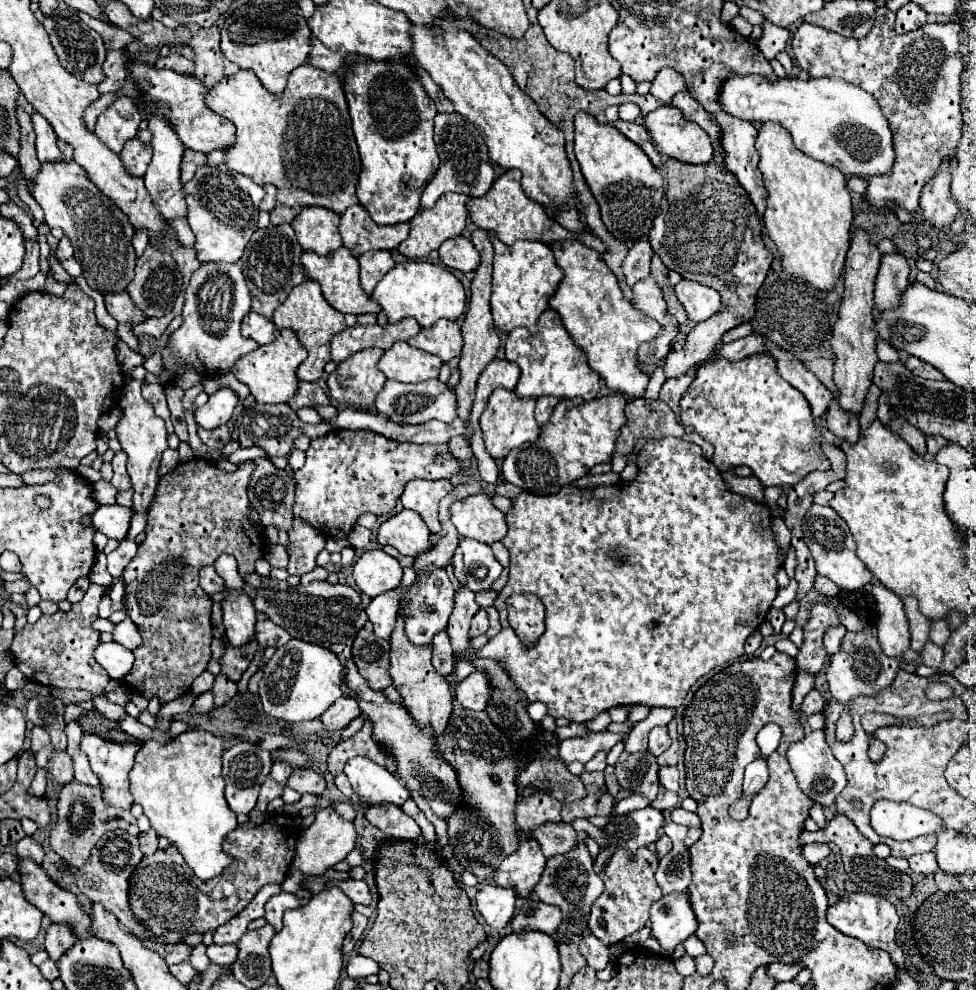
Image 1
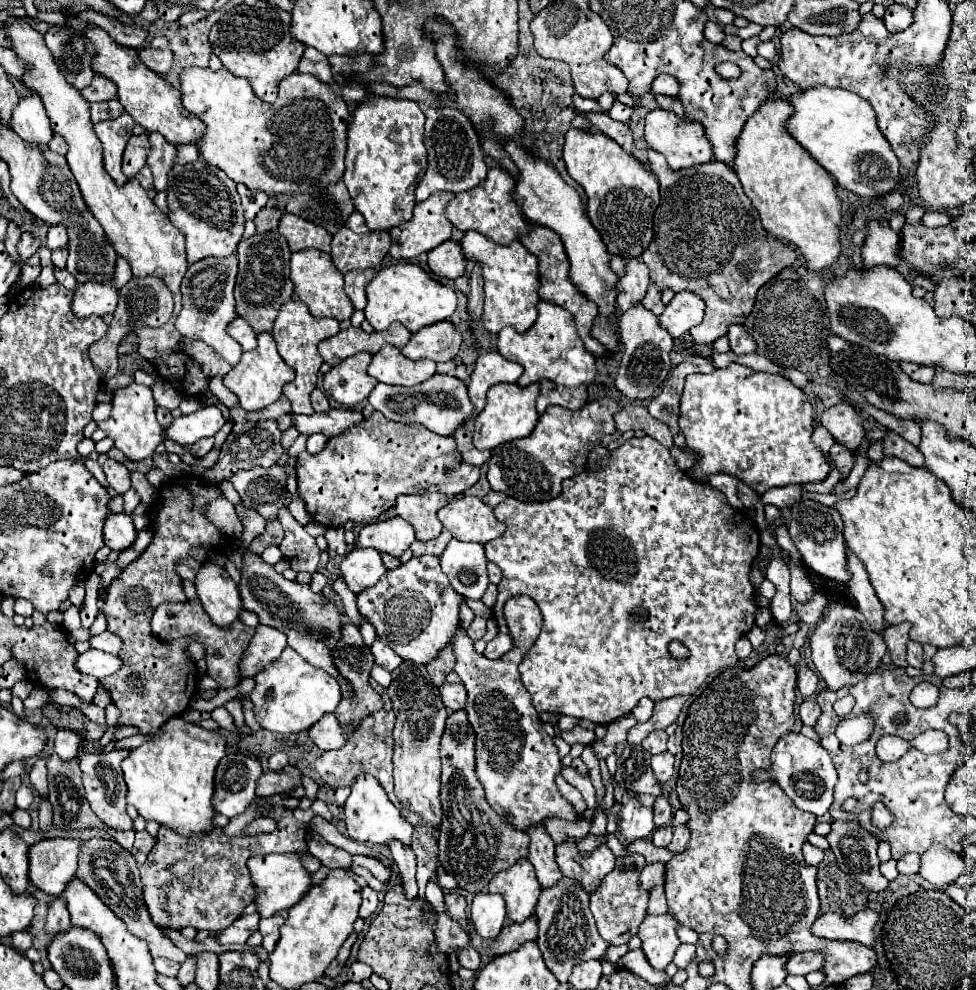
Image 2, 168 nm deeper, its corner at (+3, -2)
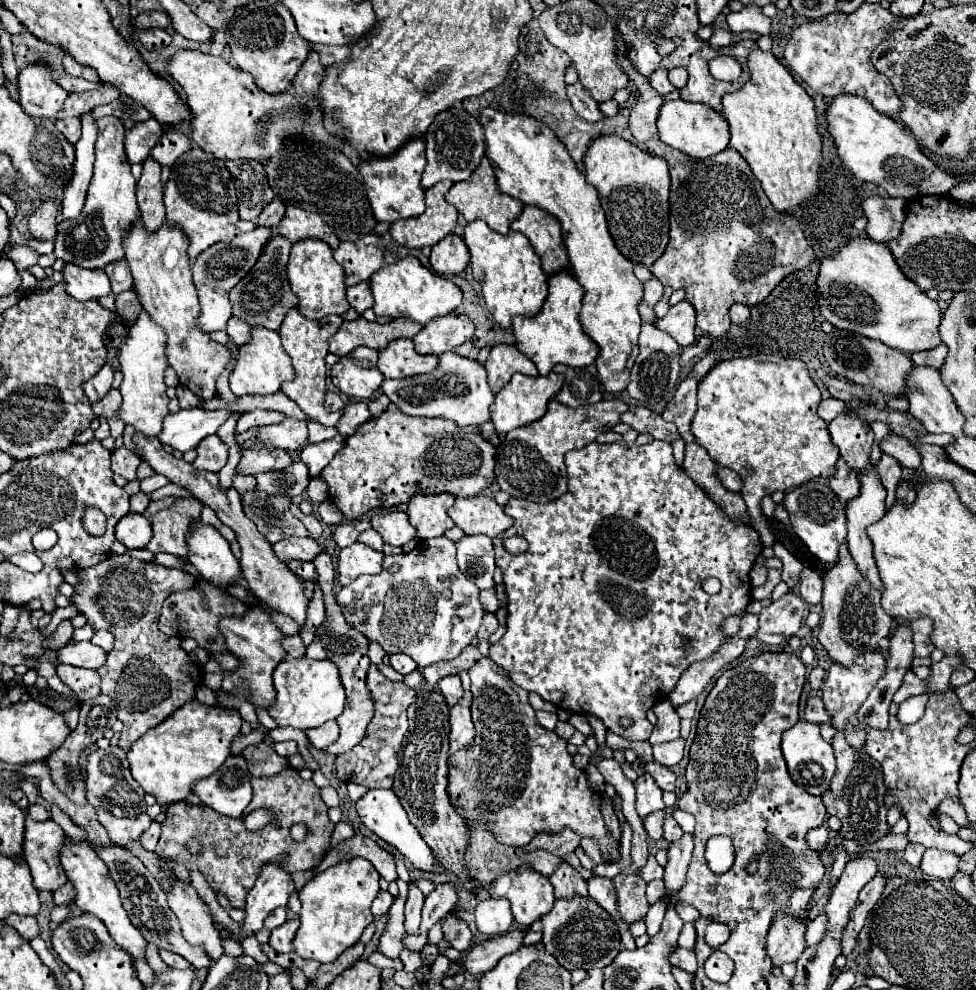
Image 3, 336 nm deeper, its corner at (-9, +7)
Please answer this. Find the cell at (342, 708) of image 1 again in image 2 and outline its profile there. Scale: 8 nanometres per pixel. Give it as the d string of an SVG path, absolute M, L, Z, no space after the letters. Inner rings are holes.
M334 713L324 715L316 725L312 725L308 729L308 737L320 751L334 751L346 743L346 735L342 733Z

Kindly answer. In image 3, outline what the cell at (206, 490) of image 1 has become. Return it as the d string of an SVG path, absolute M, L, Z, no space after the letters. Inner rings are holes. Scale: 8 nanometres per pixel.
M126 554L114 556L114 562L106 560L82 570L78 576L82 582L76 586L74 604L88 618L88 624L116 634L116 646L98 674L102 678L102 694L116 702L118 720L124 722L120 746L128 752L130 746L150 728L158 726L174 710L194 700L196 688L202 682L202 670L180 646L180 638L168 638L158 630L162 602L172 592L190 590L196 584L196 578L152 562L144 564L142 572L128 572Z

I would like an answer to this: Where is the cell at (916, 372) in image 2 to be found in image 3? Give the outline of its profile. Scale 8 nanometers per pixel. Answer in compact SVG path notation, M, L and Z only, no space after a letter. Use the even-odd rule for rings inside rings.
M944 344L932 348L932 350L924 350L924 352L914 352L910 358L916 366L930 366L930 368L940 368L944 364L944 358L946 358L946 352L948 348Z

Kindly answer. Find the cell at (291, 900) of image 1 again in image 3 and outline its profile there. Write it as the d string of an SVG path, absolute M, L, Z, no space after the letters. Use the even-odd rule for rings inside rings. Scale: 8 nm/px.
M292 918L292 920L286 920L282 926L274 928L270 934L270 946L276 948L278 952L292 952L292 938L294 938L298 926L300 926L300 922L296 918Z

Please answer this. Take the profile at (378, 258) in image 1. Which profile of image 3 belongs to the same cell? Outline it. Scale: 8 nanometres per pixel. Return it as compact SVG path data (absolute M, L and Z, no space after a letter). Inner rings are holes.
M364 280L364 282L358 282L354 286L348 286L348 302L352 308L356 308L360 314L366 310L366 308L372 308L374 306L374 296L372 296L372 290L370 290L370 282Z

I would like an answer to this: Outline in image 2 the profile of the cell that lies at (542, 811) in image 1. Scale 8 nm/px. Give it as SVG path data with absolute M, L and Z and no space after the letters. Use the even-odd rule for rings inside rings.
M542 825L530 827L526 831L530 835L530 853L528 853L528 861L534 865L540 887L548 889L554 887L556 883L560 883L562 879L562 871L560 867L556 867L556 855L554 855L554 843L550 839L550 835L544 831Z

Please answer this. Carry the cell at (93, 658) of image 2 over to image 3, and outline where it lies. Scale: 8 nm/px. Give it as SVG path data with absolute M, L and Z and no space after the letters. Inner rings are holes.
M76 642L74 646L64 646L58 652L58 660L62 664L72 664L78 668L92 668L92 670L98 670L100 666L104 666L106 656L108 654L92 642Z

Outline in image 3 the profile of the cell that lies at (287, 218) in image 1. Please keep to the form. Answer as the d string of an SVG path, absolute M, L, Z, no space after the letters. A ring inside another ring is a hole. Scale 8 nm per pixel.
M274 198L270 204L266 204L266 208L262 210L262 214L258 216L258 226L276 228L280 224L280 220L284 218L284 212L286 212L284 202L280 202L278 198Z

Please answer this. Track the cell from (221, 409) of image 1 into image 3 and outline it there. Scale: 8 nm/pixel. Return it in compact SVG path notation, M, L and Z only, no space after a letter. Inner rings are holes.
M190 408L164 418L160 442L170 444L180 452L188 452L200 444L202 438L216 434L218 428L232 416L230 410L204 410Z

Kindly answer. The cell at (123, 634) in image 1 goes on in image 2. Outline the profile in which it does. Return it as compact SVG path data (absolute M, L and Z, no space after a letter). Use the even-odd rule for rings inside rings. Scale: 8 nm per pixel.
M104 631L104 633L90 639L90 647L100 649L110 655L116 655L116 651L120 651L120 647L122 647L122 641L116 635L112 635L110 631Z

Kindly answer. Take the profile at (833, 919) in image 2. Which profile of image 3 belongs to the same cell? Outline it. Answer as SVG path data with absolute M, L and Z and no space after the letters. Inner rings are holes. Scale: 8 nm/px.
M820 912L814 920L808 922L808 928L806 928L806 942L808 942L808 946L814 946L816 942L820 942L826 936L826 928L828 928L826 912Z

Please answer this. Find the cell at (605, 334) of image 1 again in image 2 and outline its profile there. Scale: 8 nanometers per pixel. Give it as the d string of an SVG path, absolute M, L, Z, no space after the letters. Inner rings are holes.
M530 225L530 231L528 235L522 235L520 237L520 243L532 253L538 257L538 277L540 277L540 289L538 289L538 295L540 299L544 301L550 301L550 303L556 303L564 309L568 309L572 315L574 315L574 321L576 321L576 327L578 327L578 335L580 339L584 341L586 349L594 355L594 357L602 357L602 355L608 355L606 349L590 337L590 329L592 329L592 321L596 317L596 305L592 301L588 301L582 293L576 291L576 287L570 283L568 279L568 257L564 253L564 247L562 247L562 241L558 235L554 235L554 231L546 229L546 227L540 227L540 225Z

